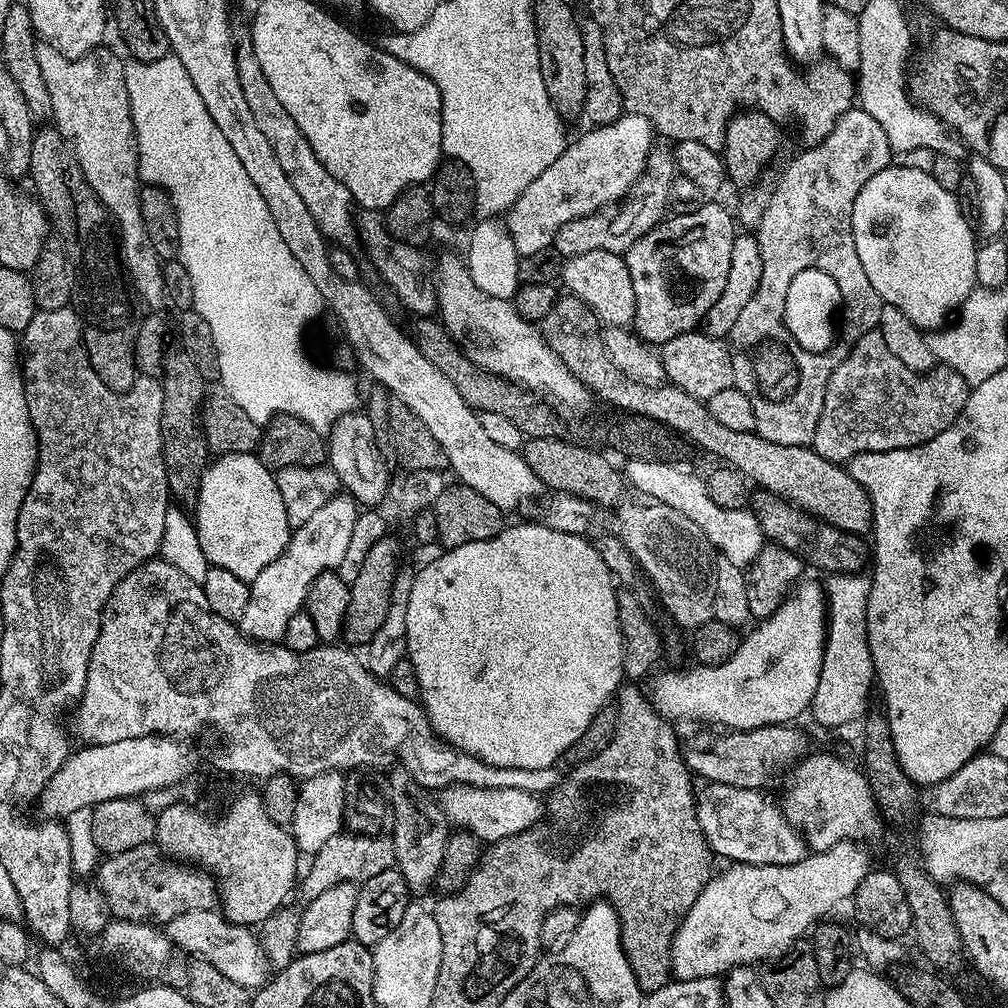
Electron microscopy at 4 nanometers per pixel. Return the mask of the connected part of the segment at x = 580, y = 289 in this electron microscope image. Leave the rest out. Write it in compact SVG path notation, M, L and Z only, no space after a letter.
M586 250L576 256L568 256L561 263L559 279L571 295L577 296L605 325L614 328L629 327L636 319L634 284L630 282L630 270L624 256L606 250Z

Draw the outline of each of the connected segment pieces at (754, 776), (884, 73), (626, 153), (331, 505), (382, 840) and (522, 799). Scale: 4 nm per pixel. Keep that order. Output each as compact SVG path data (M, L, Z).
M771 724L749 732L708 731L712 732L700 732L697 736L690 737L688 744L686 740L682 751L684 760L688 763L688 771L699 779L701 776L704 782L714 784L725 784L735 788L767 789L767 784L783 768L791 769L793 765L803 760L809 751L807 738L796 729L796 726L787 724Z
M864 40L864 59L858 69L859 103L866 114L886 130L893 153L916 152L925 148L928 154L959 157L962 144L956 133L933 112L910 99L906 89L906 68L904 72L904 60L908 55L904 44L896 44L896 40Z
M625 114L613 124L592 126L587 130L589 132L582 133L573 144L572 141L565 143L562 154L558 154L553 164L546 166L546 170L534 182L530 182L530 186L526 186L524 193L507 210L507 233L513 240L519 257L549 251L561 228L574 222L575 219L590 215L592 212L599 212L623 201L644 175L648 166L648 156L654 147L654 141L652 141L654 129L650 121L641 116Z
M337 494L309 521L294 529L284 553L270 562L258 578L250 581L250 602L246 602L246 610L242 610L242 618L238 621L243 635L257 642L283 641L286 625L307 605L308 595L318 577L326 571L339 569L342 558L346 558L357 515L356 501L348 494Z
M347 830L341 831L340 835L332 836L311 857L312 865L308 873L303 873L298 884L298 892L304 895L305 901L318 898L320 894L330 890L330 886L339 884L355 884L357 886L364 881L374 878L374 874L382 874L382 870L396 868L396 855L391 839L383 836L358 836Z
M451 784L449 788L443 789L439 793L438 803L443 808L449 825L471 832L485 845L510 838L514 834L522 834L528 828L535 828L546 812L545 801L535 792L479 788L465 784Z

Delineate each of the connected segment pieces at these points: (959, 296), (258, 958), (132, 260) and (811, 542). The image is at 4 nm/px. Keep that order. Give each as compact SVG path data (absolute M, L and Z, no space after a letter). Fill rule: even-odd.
M890 166L878 174L874 174L874 178L870 178L866 182L866 186L862 186L862 190L854 202L854 214L852 215L854 242L858 250L858 258L862 262L862 270L866 270L866 278L870 278L870 286L874 286L874 290L878 290L881 300L885 304L902 310L902 314L906 314L906 318L910 318L910 322L914 322L917 328L921 330L936 330L945 323L944 316L950 315L952 308L959 309L963 305L964 299L972 293L972 289L977 287L975 278L975 254L978 247L977 233L969 220L962 218L962 210L960 209L960 204L956 201L955 195L942 190L942 186L938 186L938 182L934 182L931 171L924 169L923 172L920 168L896 167Z
M190 910L190 914L178 914L166 925L166 935L179 951L193 958L210 962L230 982L249 990L259 990L270 979L270 965L264 956L257 933L251 927L231 924L216 910Z
M43 42L37 43L36 53L46 90L50 90L51 123L71 146L86 182L114 221L120 262L135 295L152 307L149 309L160 310L166 304L162 261L154 246L150 246L150 234L146 234L142 222L140 159L130 98L126 94L125 61L119 60L108 46L87 52L78 60L67 60L54 46Z
M760 490L755 493L754 511L756 520L760 523L760 529L764 531L765 537L771 543L783 544L786 550L798 554L798 558L803 560L805 565L812 567L813 564L816 568L825 568L825 573L828 574L860 574L865 571L866 565L869 563L869 545L865 541L863 544L860 541L863 539L859 535L837 532L834 528L825 527L815 516L789 504L787 500L782 500L779 496L772 495L771 492ZM824 536L828 540L833 539L832 549L829 550L828 556L820 556L820 543L823 542Z

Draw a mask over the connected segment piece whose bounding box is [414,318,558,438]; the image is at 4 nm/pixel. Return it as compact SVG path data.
M420 318L415 322L416 352L430 358L430 362L434 362L434 366L438 366L438 370L442 370L446 378L450 378L450 383L457 388L458 394L462 394L465 402L476 409L477 413L502 414L503 417L510 418L510 422L514 422L514 426L518 426L518 430L522 430L528 438L557 435L556 420L552 417L551 410L547 408L549 407L547 403L541 402L528 389L521 388L518 384L511 384L509 380L503 380L500 376L484 372L478 366L474 366L439 319Z

